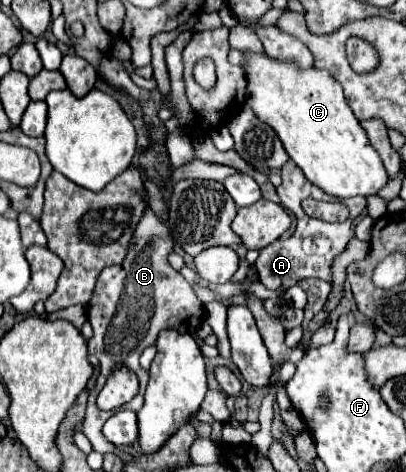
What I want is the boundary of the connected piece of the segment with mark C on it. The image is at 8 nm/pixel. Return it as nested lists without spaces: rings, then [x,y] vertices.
[[[243,52],[243,58],[243,72],[247,76],[247,104],[257,114],[257,118],[261,118],[261,122],[269,124],[277,132],[285,152],[303,170],[307,180],[337,198],[377,194],[387,184],[387,172],[379,154],[369,144],[365,130],[351,112],[343,96],[341,84],[329,72],[319,70],[315,66],[303,70],[293,62],[271,60],[271,56],[265,52]]]

